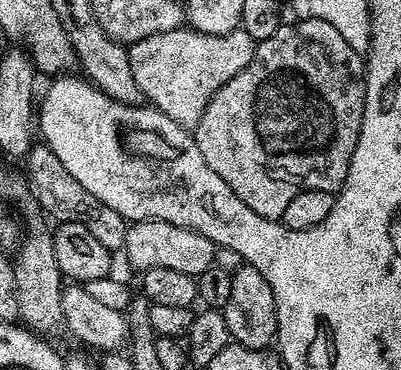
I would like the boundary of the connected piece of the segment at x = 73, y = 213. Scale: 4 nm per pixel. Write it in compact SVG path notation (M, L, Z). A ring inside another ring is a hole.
M44 143L31 144L30 151L24 158L25 165L25 180L47 218L55 217L55 222L58 223L63 221L80 223L80 227L86 228L99 243L104 243L104 247L111 251L121 250L125 246L128 228L126 218L121 217L116 211L112 211L112 207L100 203L100 199L96 199L96 195L84 191L84 187L80 187L80 183L76 183L76 179L72 179L72 175L68 175L68 171L64 171L60 159L56 159L56 155L48 146Z

